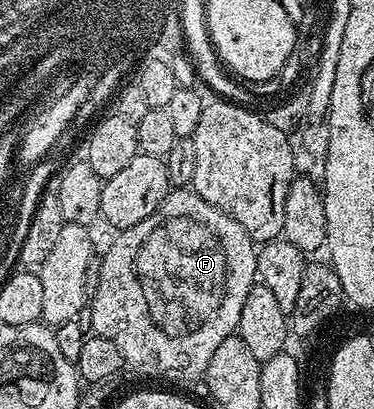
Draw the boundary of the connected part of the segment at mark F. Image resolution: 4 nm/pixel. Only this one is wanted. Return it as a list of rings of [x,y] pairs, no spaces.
[[[175,189],[163,199],[159,210],[145,217],[145,221],[137,221],[137,225],[124,227],[118,232],[119,235],[107,247],[107,252],[103,255],[103,264],[98,264],[97,278],[95,281],[95,293],[89,299],[89,313],[91,311],[90,330],[96,335],[105,337],[121,349],[121,357],[128,368],[140,371],[143,375],[156,375],[159,379],[168,379],[168,384],[191,383],[194,379],[202,380],[207,374],[207,366],[213,358],[213,353],[217,353],[217,345],[225,341],[225,337],[236,334],[241,321],[241,308],[245,306],[245,297],[249,297],[249,289],[257,282],[255,273],[255,253],[256,244],[247,236],[247,231],[233,221],[221,209],[209,205],[205,197],[201,197],[194,189]]]

